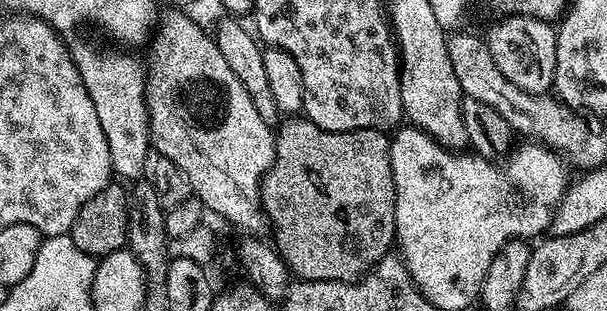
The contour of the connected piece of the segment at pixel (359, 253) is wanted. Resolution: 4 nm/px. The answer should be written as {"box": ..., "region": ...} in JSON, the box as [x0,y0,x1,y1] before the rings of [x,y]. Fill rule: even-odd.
{"box":[261,117,397,283],"region":[[[289,117],[286,119],[289,120],[285,124],[282,122],[276,128],[275,142],[277,148],[275,149],[273,164],[270,165],[269,171],[261,179],[261,208],[265,210],[265,217],[268,226],[271,228],[271,235],[273,231],[272,242],[281,254],[281,259],[289,267],[290,276],[296,277],[298,280],[356,283],[358,279],[370,274],[383,256],[390,254],[395,243],[397,234],[397,226],[395,225],[397,190],[395,189],[393,170],[391,169],[390,136],[384,131],[377,130],[376,127],[360,127],[354,131],[328,131],[327,129],[319,129],[319,125],[315,125],[311,120],[304,117]]]}

